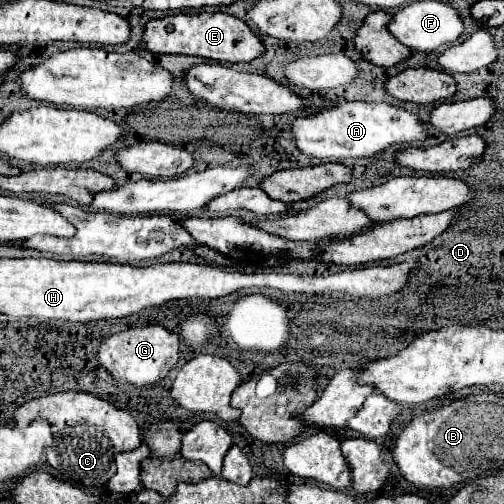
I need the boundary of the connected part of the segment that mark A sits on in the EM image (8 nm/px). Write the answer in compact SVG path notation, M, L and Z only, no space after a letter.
M338 102L320 108L316 114L296 116L292 122L292 136L302 154L320 158L324 162L334 162L344 158L368 158L392 144L410 146L414 140L426 138L426 128L414 114L390 104Z

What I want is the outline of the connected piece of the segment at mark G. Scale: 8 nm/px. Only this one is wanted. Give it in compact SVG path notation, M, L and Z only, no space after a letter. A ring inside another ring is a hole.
M148 324L140 328L128 328L104 340L98 350L98 360L100 360L100 366L106 368L118 384L148 388L158 384L176 366L178 346L180 346L180 340L174 332L158 324Z

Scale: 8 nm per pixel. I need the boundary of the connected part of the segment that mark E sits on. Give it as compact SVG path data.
M192 12L166 18L154 18L144 26L142 48L158 54L190 54L222 62L250 62L264 52L258 36L248 28L244 20L238 20L224 12Z

